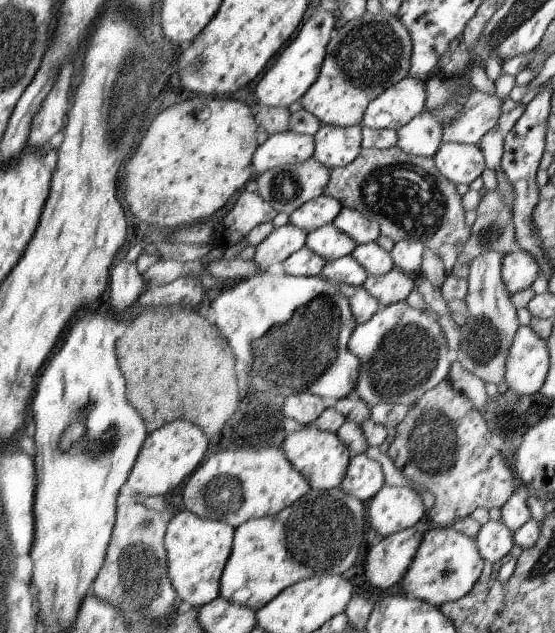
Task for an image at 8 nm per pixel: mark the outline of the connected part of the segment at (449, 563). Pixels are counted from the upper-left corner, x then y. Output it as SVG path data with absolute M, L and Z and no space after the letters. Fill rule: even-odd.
M433 525L424 535L412 565L409 565L405 577L401 579L403 591L407 596L427 601L436 607L458 601L482 579L485 562L479 555L475 540L457 532L453 526Z

